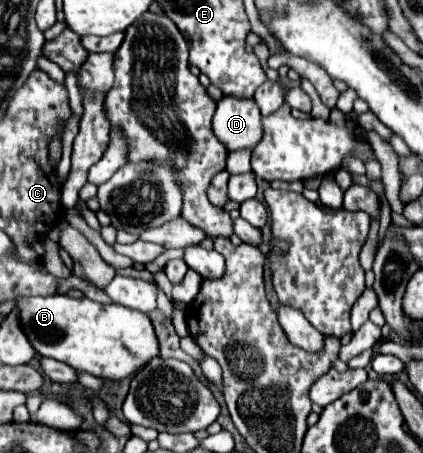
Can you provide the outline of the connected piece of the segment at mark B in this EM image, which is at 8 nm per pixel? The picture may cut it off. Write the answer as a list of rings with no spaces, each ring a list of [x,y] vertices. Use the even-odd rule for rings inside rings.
[[[18,297],[18,321],[28,335],[30,345],[42,357],[70,365],[76,371],[88,371],[96,377],[124,379],[158,355],[158,339],[148,315],[122,305],[102,305],[86,297]]]

